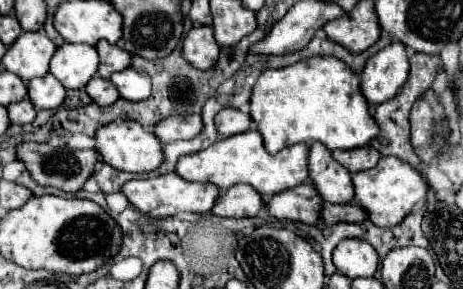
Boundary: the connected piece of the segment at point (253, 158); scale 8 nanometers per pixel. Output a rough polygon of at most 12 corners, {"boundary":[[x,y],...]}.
{"boundary":[[258,130],[178,158],[176,174],[272,196],[306,182],[306,144],[268,154]]}

